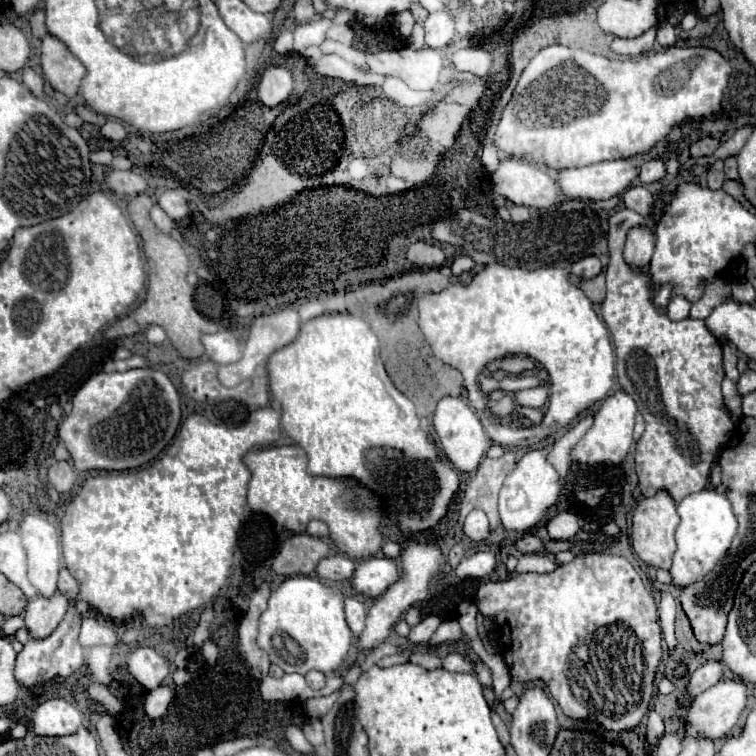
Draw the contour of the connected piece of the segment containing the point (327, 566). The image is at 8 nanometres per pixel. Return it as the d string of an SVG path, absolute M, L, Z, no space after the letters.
M335 554L329 556L325 560L321 560L317 564L317 574L325 580L333 580L333 582L347 582L351 580L353 572L355 572L355 560L351 560L345 554Z

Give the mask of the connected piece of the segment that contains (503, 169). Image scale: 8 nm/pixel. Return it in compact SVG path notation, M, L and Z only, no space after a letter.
M521 158L501 160L491 176L491 186L507 200L531 208L551 208L559 202L559 184L547 170Z

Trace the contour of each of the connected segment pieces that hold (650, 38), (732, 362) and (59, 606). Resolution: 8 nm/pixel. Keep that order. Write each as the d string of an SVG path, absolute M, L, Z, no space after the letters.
M649 28L645 34L637 36L637 38L631 38L631 40L623 40L623 38L615 38L611 48L617 52L617 54L623 54L623 56L639 56L639 54L645 54L653 48L655 44L655 34L657 34L657 28Z
M723 346L723 368L725 368L727 378L731 378L731 380L737 382L737 378L739 378L739 372L737 372L737 356L735 356L735 352L729 346Z
M57 592L53 600L45 600L43 596L37 596L35 600L31 600L23 614L25 626L31 638L35 640L47 638L63 620L65 610L67 610L67 600L61 596L61 592Z

